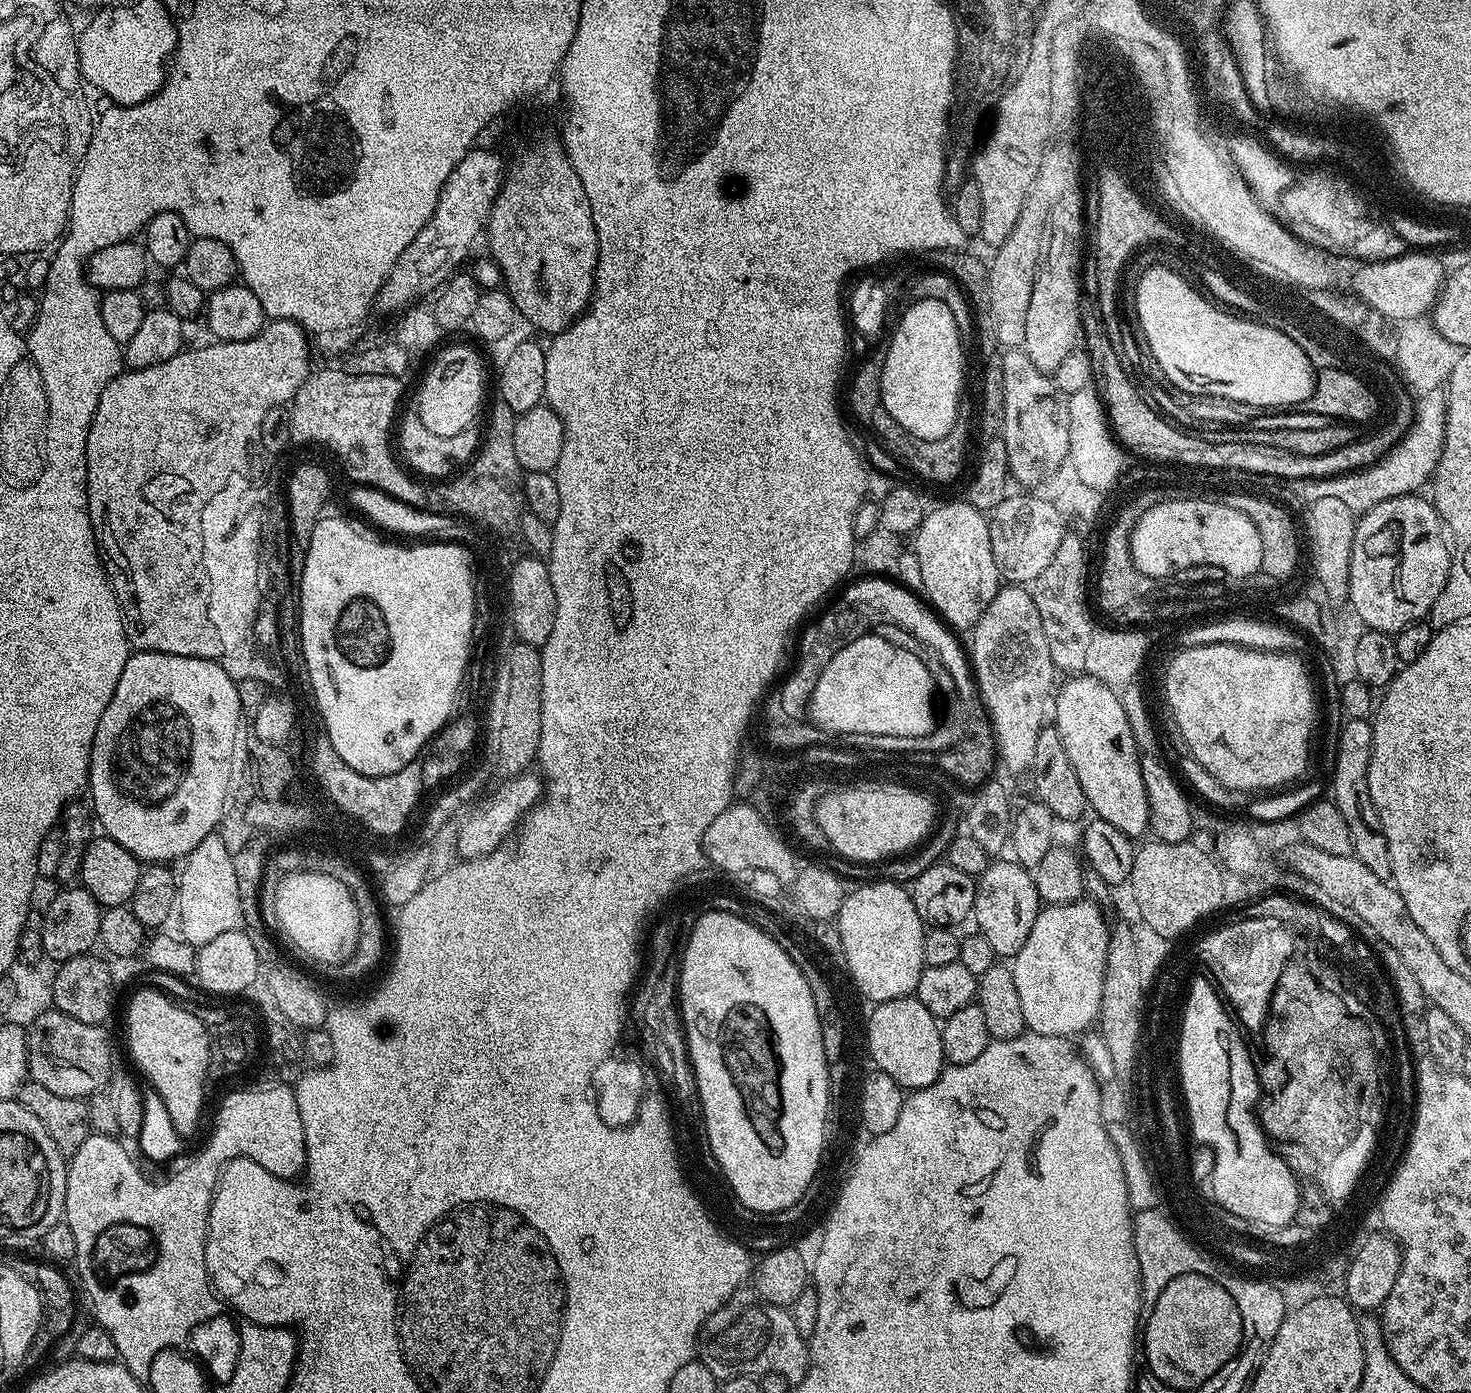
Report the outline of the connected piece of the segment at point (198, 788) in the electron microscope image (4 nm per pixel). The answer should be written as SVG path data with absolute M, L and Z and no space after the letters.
M133 651L122 670L122 678L118 678L118 690L114 690L114 698L110 698L110 706L102 710L102 718L94 734L92 761L88 767L88 788L90 793L92 792L90 808L99 827L100 824L104 827L101 828L103 835L118 842L118 846L130 850L130 854L134 854L141 862L172 862L168 860L180 862L191 857L196 852L198 842L202 842L202 838L209 836L209 828L212 828L212 824L216 824L216 816L220 816L220 800L224 800L226 790L224 781L228 780L230 739L238 730L240 706L238 684L227 676L226 671L217 661L161 652Z

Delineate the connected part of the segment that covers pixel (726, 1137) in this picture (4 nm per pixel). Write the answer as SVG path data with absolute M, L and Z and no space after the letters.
M708 912L698 917L686 938L688 945L684 948L684 965L678 968L678 974L684 980L684 1008L679 1014L680 1018L687 1018L688 1032L692 1032L692 1056L696 1056L696 1072L700 1072L700 1085L696 1088L704 1088L704 1097L699 1103L710 1150L738 1202L752 1211L784 1211L803 1197L814 1179L813 1168L818 1167L820 1143L824 1140L826 1130L826 1057L824 1052L820 1052L820 1031L816 1012L812 1012L812 996L808 988L804 988L802 970L786 954L786 950L774 938L742 917L726 912Z

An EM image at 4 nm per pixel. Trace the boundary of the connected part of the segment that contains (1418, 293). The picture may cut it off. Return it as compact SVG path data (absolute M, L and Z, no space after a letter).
M1408 250L1393 260L1373 260L1353 268L1356 269L1348 276L1351 295L1392 322L1413 322L1427 317L1446 279L1446 268L1440 265L1436 254L1424 250Z

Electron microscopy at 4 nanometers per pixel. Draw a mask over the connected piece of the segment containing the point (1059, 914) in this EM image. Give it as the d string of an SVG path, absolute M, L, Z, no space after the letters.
M1088 898L1041 907L1026 946L1010 964L1027 1031L1076 1038L1097 1023L1110 935L1100 908Z

